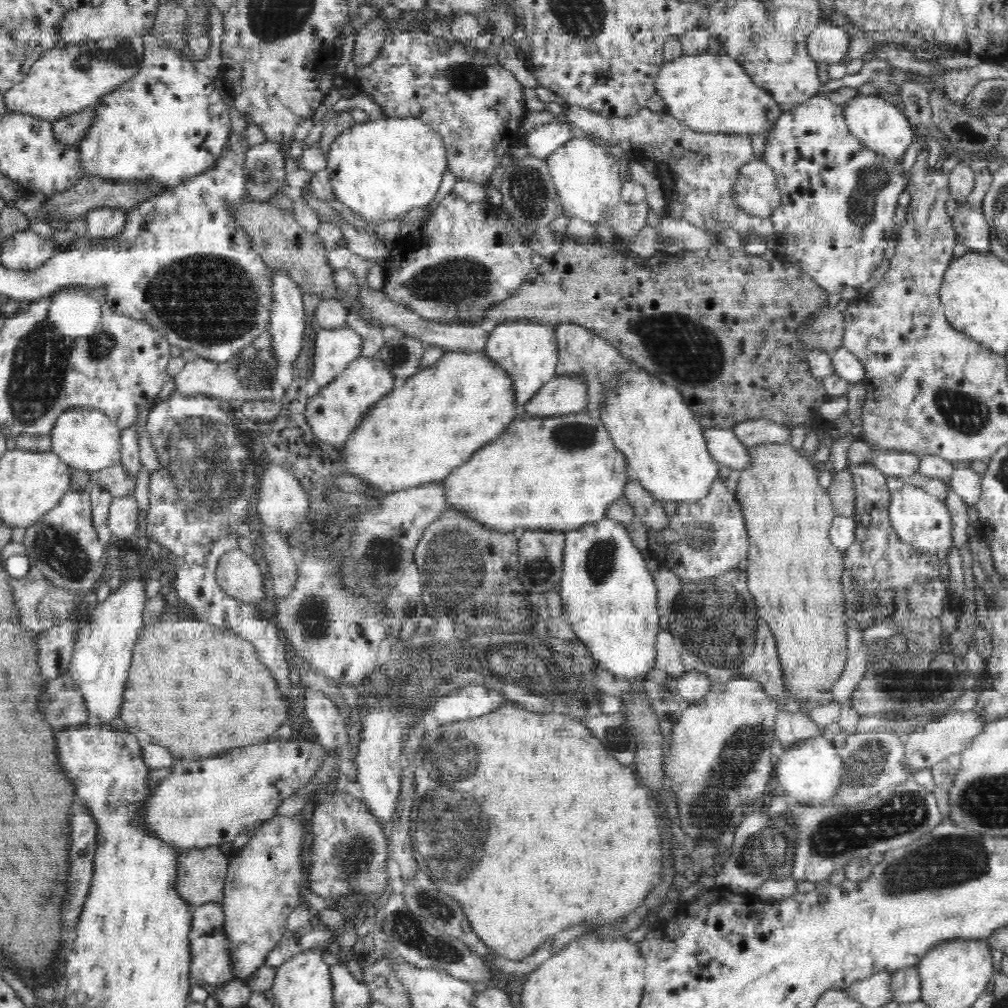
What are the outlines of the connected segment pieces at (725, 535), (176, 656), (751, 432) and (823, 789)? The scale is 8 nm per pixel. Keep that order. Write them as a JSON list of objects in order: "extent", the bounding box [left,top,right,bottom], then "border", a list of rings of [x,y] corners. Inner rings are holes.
[{"extent":[647,479,749,583],"border":[[[735,479],[719,480],[705,499],[678,504],[677,513],[664,533],[649,533],[647,547],[652,548],[654,554],[666,554],[668,568],[683,583],[716,580],[738,568],[738,563],[747,558],[749,538],[735,497],[736,486]]]},{"extent":[118,607,289,761],"border":[[[164,607],[159,617],[160,622],[143,626],[139,631],[137,640],[133,646],[132,658],[128,667],[128,676],[124,680],[124,692],[122,692],[122,702],[118,706],[118,717],[124,721],[127,730],[133,731],[139,737],[142,745],[162,745],[172,752],[173,761],[190,761],[192,759],[206,758],[216,755],[226,748],[236,746],[246,746],[246,744],[262,742],[274,732],[276,734],[279,725],[285,721],[289,722],[289,712],[286,703],[280,699],[280,693],[276,689],[276,681],[268,667],[264,666],[256,654],[254,645],[244,640],[240,634],[234,633],[230,629],[206,623],[194,615],[192,607],[184,609],[181,607]]]},{"extent":[730,418,790,447],"border":[[[766,418],[743,419],[730,429],[747,447],[760,442],[790,440],[790,430]]]},{"extent":[775,736,842,806],"border":[[[820,736],[802,739],[792,747],[784,748],[775,764],[775,771],[780,788],[795,804],[812,803],[812,806],[821,806],[826,800],[832,798],[834,790],[842,781],[842,761],[838,756],[837,749]]]}]

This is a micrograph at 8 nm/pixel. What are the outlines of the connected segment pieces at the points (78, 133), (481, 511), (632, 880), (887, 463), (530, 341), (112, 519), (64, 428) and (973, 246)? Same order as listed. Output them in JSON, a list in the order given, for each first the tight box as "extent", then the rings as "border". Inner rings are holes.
[{"extent":[53,104,97,146],"border":[[[97,104],[86,106],[78,112],[53,121],[55,137],[64,143],[78,146],[93,127],[97,113]]]},{"extent":[445,413,633,530],"border":[[[586,413],[541,419],[524,417],[514,420],[504,434],[449,474],[445,479],[448,507],[464,509],[475,520],[496,530],[574,530],[606,517],[612,503],[625,496],[626,486],[633,479],[628,468],[625,454],[614,444],[610,431],[598,417]]]},{"extent":[401,698,666,959],"border":[[[504,698],[496,710],[465,721],[440,723],[433,715],[426,712],[424,715],[417,715],[413,726],[408,729],[408,733],[402,739],[401,754],[415,766],[415,797],[412,807],[414,859],[418,868],[437,882],[438,888],[460,901],[472,928],[489,946],[493,954],[504,959],[522,959],[532,954],[542,942],[546,942],[548,936],[576,922],[588,922],[588,920],[610,922],[602,918],[626,916],[630,910],[638,908],[644,896],[649,897],[651,891],[662,882],[663,870],[666,868],[666,852],[662,849],[660,830],[656,824],[656,814],[650,806],[648,790],[636,782],[632,774],[635,772],[634,769],[616,760],[599,739],[593,736],[584,722],[568,714],[565,705],[556,704],[552,713],[538,712],[528,710],[525,706]],[[482,808],[490,818],[490,830],[488,830],[488,818],[486,814],[482,814]],[[480,840],[486,840],[484,858],[482,858]]]},{"extent":[875,452,921,480],"border":[[[898,452],[878,453],[875,456],[875,467],[886,477],[906,480],[919,473],[921,456]]]},{"extent":[486,318,559,409],"border":[[[518,318],[502,320],[496,324],[491,323],[487,327],[486,355],[490,356],[490,359],[494,359],[514,379],[518,407],[523,409],[524,402],[528,398],[532,398],[534,394],[538,393],[538,390],[541,390],[546,382],[557,377],[555,371],[559,351],[555,326],[545,322],[536,322],[532,318]]]},{"extent":[109,494,140,538],"border":[[[136,494],[114,497],[109,508],[110,536],[130,538],[140,522],[140,505]]]},{"extent":[51,406,121,471],"border":[[[74,406],[64,410],[52,426],[51,450],[71,467],[99,471],[121,460],[120,430],[102,410]]]},{"extent":[951,202,990,252],"border":[[[966,202],[956,210],[951,217],[956,243],[964,244],[970,251],[989,252],[990,237],[988,223],[980,208],[975,208]]]}]

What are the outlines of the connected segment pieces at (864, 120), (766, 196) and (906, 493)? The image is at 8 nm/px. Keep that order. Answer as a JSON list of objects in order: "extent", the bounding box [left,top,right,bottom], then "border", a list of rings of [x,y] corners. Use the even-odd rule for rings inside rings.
[{"extent":[845,95,916,164],"border":[[[860,95],[845,107],[845,121],[849,131],[871,152],[878,153],[890,163],[901,164],[906,150],[916,140],[909,118],[882,96]]]},{"extent":[735,158,781,218],"border":[[[754,158],[740,169],[735,184],[737,205],[746,212],[768,218],[780,204],[781,192],[777,187],[774,171],[766,161]]]},{"extent":[889,483,953,559],"border":[[[918,483],[905,484],[893,494],[889,515],[894,530],[904,542],[924,552],[931,552],[939,559],[946,559],[947,551],[953,542],[950,539],[950,515],[944,501],[924,491]]]}]

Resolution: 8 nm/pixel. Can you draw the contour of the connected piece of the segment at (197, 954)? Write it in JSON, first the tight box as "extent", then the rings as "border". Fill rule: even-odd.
{"extent":[191,925,240,986],"border":[[[223,925],[192,939],[191,978],[216,986],[240,980],[234,969],[232,945]]]}

